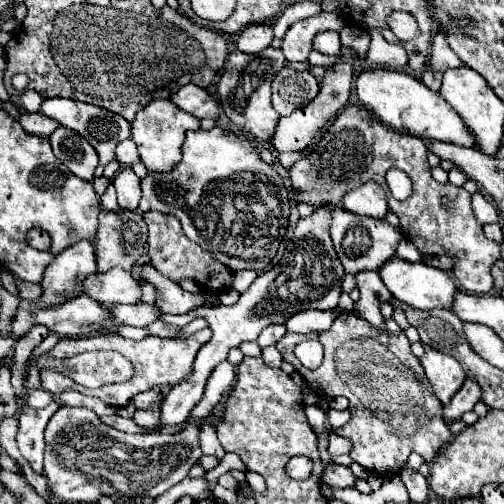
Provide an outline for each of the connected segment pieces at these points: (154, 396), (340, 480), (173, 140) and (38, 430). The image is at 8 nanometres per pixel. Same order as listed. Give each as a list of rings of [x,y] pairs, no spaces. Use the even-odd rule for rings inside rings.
[[[143,391],[133,397],[133,403],[137,409],[149,409],[155,405],[161,407],[161,401],[163,401],[163,395],[159,391]]]
[[[329,463],[323,473],[323,481],[329,487],[355,487],[357,477],[351,473],[349,467],[341,467],[335,463]]]
[[[153,99],[135,115],[135,121],[131,123],[131,139],[137,143],[141,161],[149,171],[169,171],[181,161],[181,145],[189,129],[201,129],[197,117],[181,111],[169,99]]]
[[[51,401],[47,407],[43,409],[31,409],[31,407],[23,407],[21,415],[19,415],[19,433],[17,433],[17,445],[21,455],[29,461],[33,471],[43,473],[43,449],[45,449],[45,441],[43,441],[43,431],[45,425],[49,423],[51,415],[59,409],[61,405],[57,401]]]

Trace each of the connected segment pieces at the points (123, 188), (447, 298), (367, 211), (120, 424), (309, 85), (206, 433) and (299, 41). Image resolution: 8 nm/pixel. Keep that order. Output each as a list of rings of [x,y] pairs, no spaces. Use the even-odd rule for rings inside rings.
[[[121,169],[115,179],[113,185],[117,189],[117,199],[119,199],[119,207],[121,209],[131,209],[135,211],[141,199],[141,187],[139,187],[139,177],[133,173],[133,169]]]
[[[393,257],[391,261],[387,261],[385,269],[379,271],[379,275],[381,275],[381,281],[387,285],[387,289],[391,291],[391,295],[397,301],[407,303],[413,309],[431,311],[431,309],[451,309],[453,307],[457,285],[447,271],[425,265],[421,261],[419,263],[407,263],[399,257]]]
[[[369,181],[361,185],[359,189],[349,191],[343,197],[343,207],[355,215],[361,217],[373,217],[373,219],[385,219],[387,215],[387,199],[381,185]]]
[[[113,415],[113,417],[101,417],[101,421],[113,429],[119,429],[119,431],[127,431],[127,433],[141,433],[141,427],[137,427],[131,419],[125,419],[125,417],[119,417],[119,415]]]
[[[281,69],[273,83],[273,107],[279,115],[291,115],[295,109],[305,107],[319,93],[319,83],[309,71]]]
[[[205,423],[205,425],[201,427],[199,441],[201,441],[201,449],[203,449],[205,455],[213,455],[213,457],[217,457],[217,459],[221,459],[221,457],[225,455],[223,447],[221,447],[217,435],[215,435],[215,427],[213,427],[211,423]]]
[[[321,11],[319,15],[293,23],[283,37],[281,51],[289,61],[307,61],[307,55],[311,51],[311,41],[319,31],[329,31],[329,29],[341,31],[345,25],[347,25],[345,17],[339,11],[333,13]]]

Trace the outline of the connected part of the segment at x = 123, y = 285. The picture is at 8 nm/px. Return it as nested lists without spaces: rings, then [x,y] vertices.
[[[115,267],[107,273],[89,275],[83,281],[83,293],[105,307],[115,303],[137,303],[141,297],[139,283],[121,267]]]

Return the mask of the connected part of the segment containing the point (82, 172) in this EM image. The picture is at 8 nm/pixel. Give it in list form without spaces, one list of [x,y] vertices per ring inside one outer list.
[[[59,127],[51,137],[51,147],[53,153],[81,179],[91,181],[93,173],[99,165],[99,157],[95,153],[95,149],[89,145],[89,141],[85,141],[85,137],[71,133],[71,129]]]

